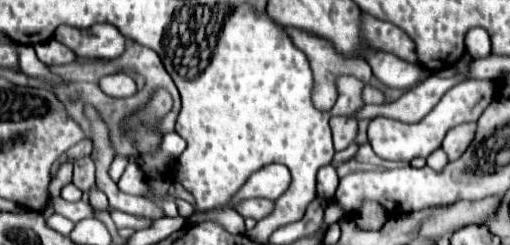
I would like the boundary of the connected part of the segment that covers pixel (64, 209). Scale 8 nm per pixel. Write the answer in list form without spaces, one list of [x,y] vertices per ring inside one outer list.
[[[62,197],[56,199],[54,209],[56,209],[56,213],[68,217],[68,219],[74,221],[74,223],[78,223],[78,221],[82,221],[82,219],[92,219],[92,217],[96,217],[96,209],[92,209],[88,203],[82,203],[82,201],[78,201],[78,203],[68,203],[68,201],[64,201]]]

